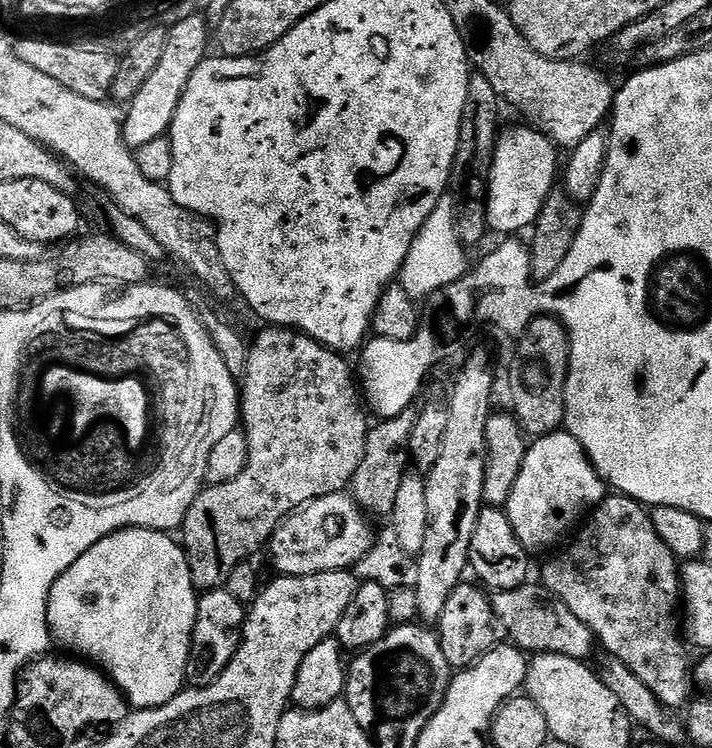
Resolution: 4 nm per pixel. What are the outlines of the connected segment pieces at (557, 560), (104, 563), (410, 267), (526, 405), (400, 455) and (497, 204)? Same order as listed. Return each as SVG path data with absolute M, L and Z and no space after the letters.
M605 495L571 540L572 545L561 547L545 566L544 587L566 602L570 614L586 622L596 635L599 647L618 658L665 708L683 709L690 700L689 649L682 639L677 617L672 617L675 612L677 615L682 600L682 572L670 546L658 538L649 509L629 496Z
M123 528L90 546L48 592L48 631L53 641L73 648L77 657L101 669L136 710L170 702L185 687L188 675L198 589L192 585L188 555L172 538L152 528Z
M445 198L438 202L434 214L426 218L422 230L414 238L410 252L406 254L406 262L400 267L398 282L412 298L428 298L440 289L446 288L468 272L470 261L468 253L455 228L455 210L451 199Z
M536 316L515 341L516 356L494 376L494 396L499 407L518 422L528 438L561 431L564 423L564 387L568 377L568 332L554 316Z
M407 410L399 417L392 417L389 420L381 419L368 429L366 454L362 458L362 466L358 466L352 479L350 495L364 509L365 513L371 514L373 517L388 518L392 515L395 497L398 495L398 486L402 484L402 478L406 474L407 468L404 467L409 467L410 464L408 443L413 419L413 413Z
M530 126L506 129L499 135L489 166L486 195L486 225L500 234L514 234L533 227L551 196L560 161L555 144Z

